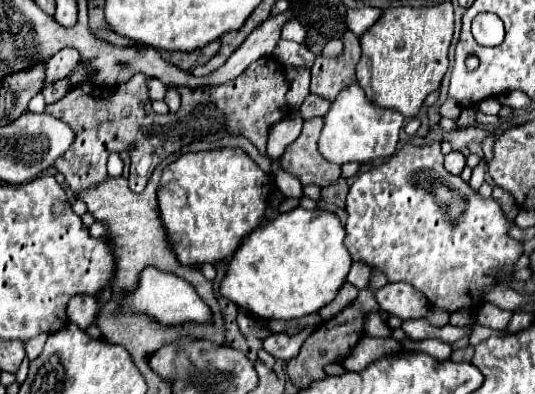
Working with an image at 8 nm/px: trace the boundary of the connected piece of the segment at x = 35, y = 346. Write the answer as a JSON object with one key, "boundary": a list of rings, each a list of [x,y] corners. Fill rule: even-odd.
{"boundary":[[[39,333],[37,337],[25,341],[25,349],[27,349],[29,361],[33,361],[33,359],[37,359],[37,357],[41,355],[41,351],[43,351],[43,347],[45,347],[45,341],[47,341],[47,335],[45,335],[45,333]]]}

